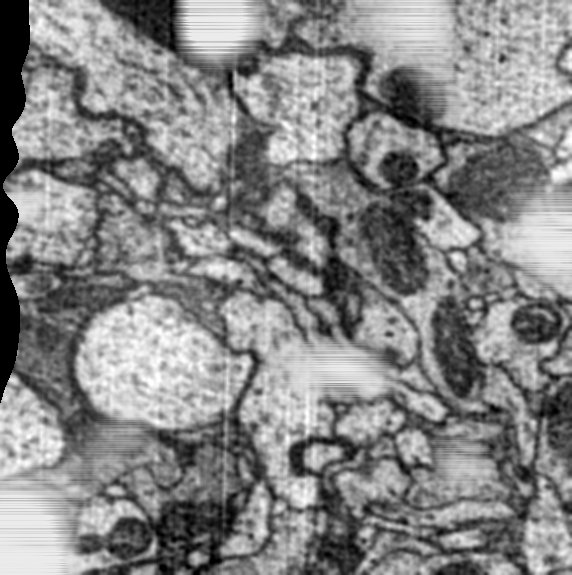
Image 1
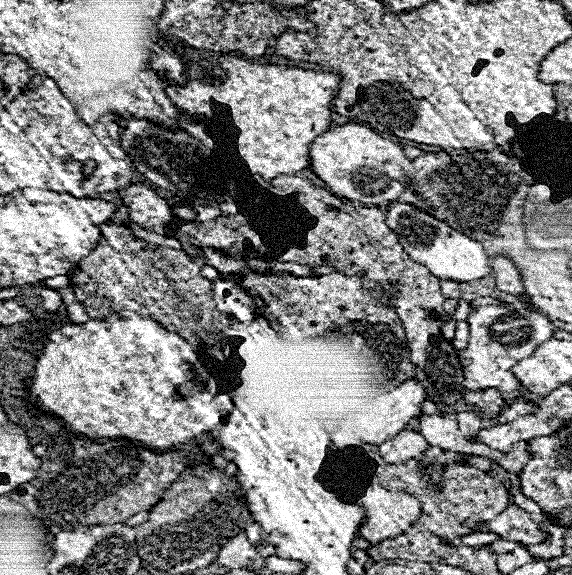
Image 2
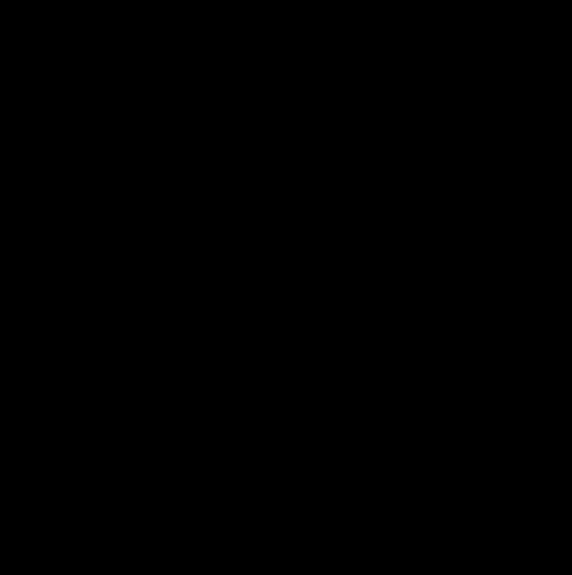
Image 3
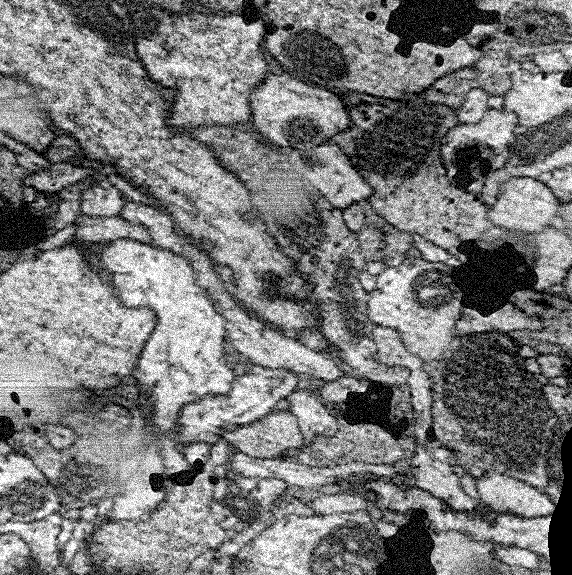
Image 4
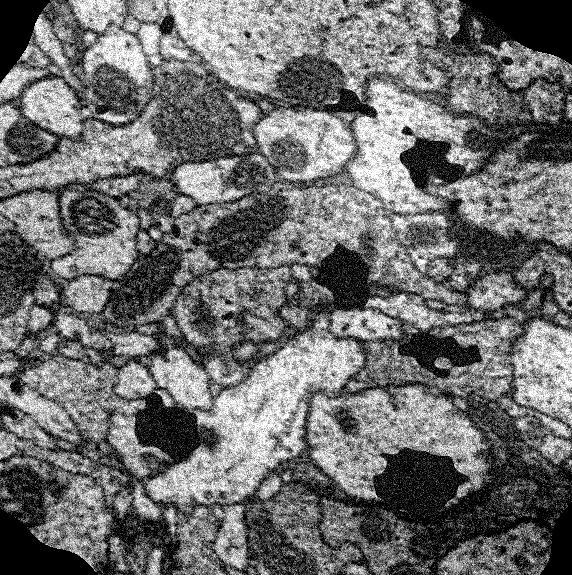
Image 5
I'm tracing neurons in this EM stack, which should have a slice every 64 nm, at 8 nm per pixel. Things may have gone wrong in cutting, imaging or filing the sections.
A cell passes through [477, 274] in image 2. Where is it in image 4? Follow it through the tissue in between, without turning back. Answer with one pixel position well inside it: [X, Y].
[327, 168]

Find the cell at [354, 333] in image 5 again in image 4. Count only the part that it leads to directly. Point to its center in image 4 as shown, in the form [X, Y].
[97, 229]

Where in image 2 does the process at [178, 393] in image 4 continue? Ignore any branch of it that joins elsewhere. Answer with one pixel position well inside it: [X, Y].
[293, 478]

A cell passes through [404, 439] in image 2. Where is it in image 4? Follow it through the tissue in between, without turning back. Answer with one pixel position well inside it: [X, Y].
[314, 420]

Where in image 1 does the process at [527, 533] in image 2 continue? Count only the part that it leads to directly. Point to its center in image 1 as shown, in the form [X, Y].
[450, 517]

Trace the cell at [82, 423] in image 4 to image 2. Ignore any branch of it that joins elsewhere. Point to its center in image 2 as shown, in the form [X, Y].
[205, 508]

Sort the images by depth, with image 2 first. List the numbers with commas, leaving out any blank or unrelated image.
2, 5, 1, 4

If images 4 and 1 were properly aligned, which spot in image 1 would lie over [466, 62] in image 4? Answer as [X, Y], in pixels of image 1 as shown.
[566, 98]

